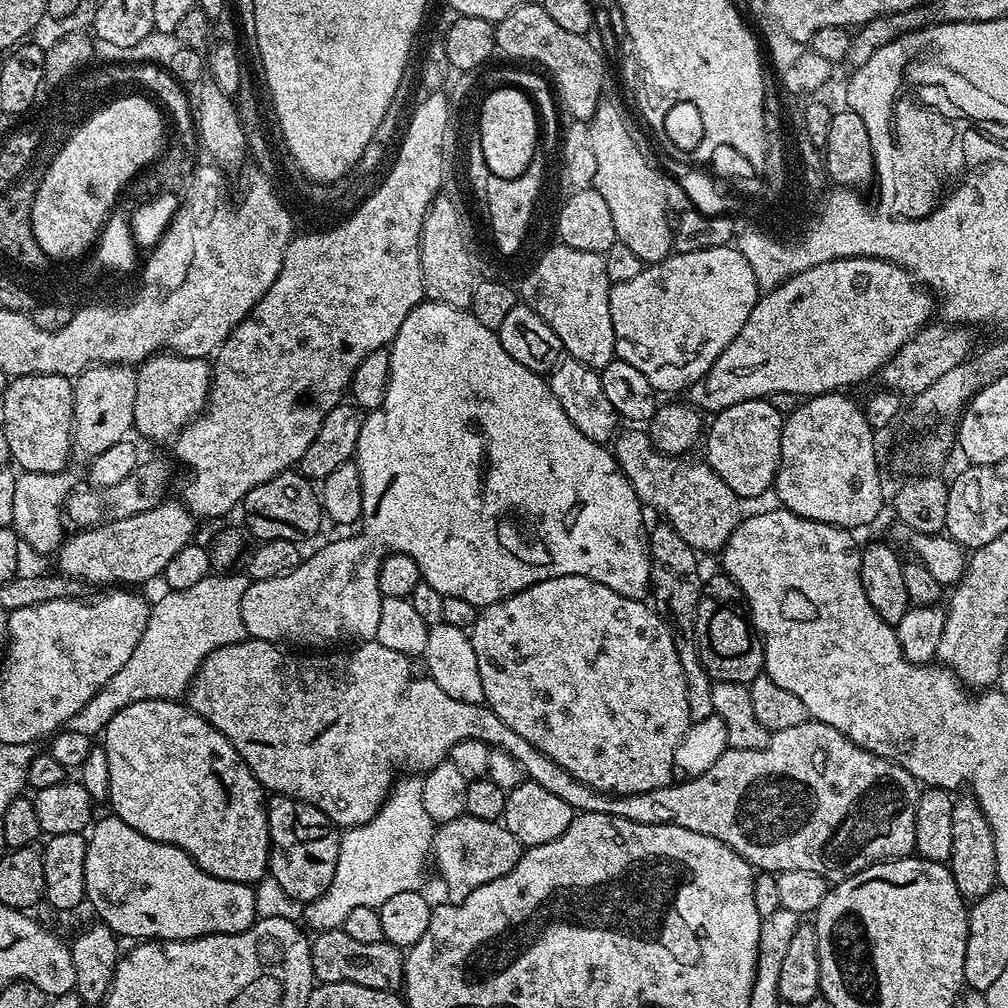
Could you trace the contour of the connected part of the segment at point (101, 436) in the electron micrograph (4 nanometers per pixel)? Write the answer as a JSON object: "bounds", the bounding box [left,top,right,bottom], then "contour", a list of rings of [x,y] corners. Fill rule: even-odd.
{"bounds":[71,364,136,460],"contour":[[[97,364],[75,377],[71,459],[92,460],[111,450],[134,428],[136,368],[126,364]]]}

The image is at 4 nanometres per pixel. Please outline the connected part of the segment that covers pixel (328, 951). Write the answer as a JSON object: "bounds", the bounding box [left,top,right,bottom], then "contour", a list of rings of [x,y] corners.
{"bounds":[311,928,405,992],"contour":[[[343,928],[317,932],[311,937],[312,975],[321,984],[330,982],[354,982],[358,986],[370,986],[374,990],[395,992],[404,987],[405,953],[384,940],[357,942]]]}

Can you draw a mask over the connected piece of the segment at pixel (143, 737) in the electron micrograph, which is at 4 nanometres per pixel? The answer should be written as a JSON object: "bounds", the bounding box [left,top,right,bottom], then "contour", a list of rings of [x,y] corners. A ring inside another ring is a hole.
{"bounds":[102,700,270,886],"contour":[[[147,700],[146,702],[134,702],[118,710],[118,714],[114,714],[114,718],[110,718],[110,722],[104,727],[102,747],[106,754],[106,762],[110,766],[110,790],[107,803],[112,804],[111,811],[122,822],[126,822],[126,826],[134,826],[138,834],[146,834],[146,838],[154,838],[154,842],[178,846],[183,852],[190,854],[190,858],[194,858],[199,868],[206,870],[206,874],[214,878],[255,886],[269,875],[270,838],[268,837],[268,806],[265,789],[256,781],[255,774],[246,766],[243,758],[236,753],[234,746],[230,746],[228,739],[218,730],[214,730],[214,726],[210,726],[210,722],[206,722],[206,718],[202,718],[193,708],[189,708],[187,703],[175,700]]]}

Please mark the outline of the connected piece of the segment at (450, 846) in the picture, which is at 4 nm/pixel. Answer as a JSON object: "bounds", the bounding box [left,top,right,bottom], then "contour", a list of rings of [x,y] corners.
{"bounds":[430,814,525,904],"contour":[[[465,814],[447,820],[433,831],[430,856],[434,864],[436,860],[436,868],[444,879],[447,899],[453,904],[461,904],[478,886],[486,886],[494,882],[494,878],[510,874],[525,851],[524,845],[504,828],[503,823]]]}

